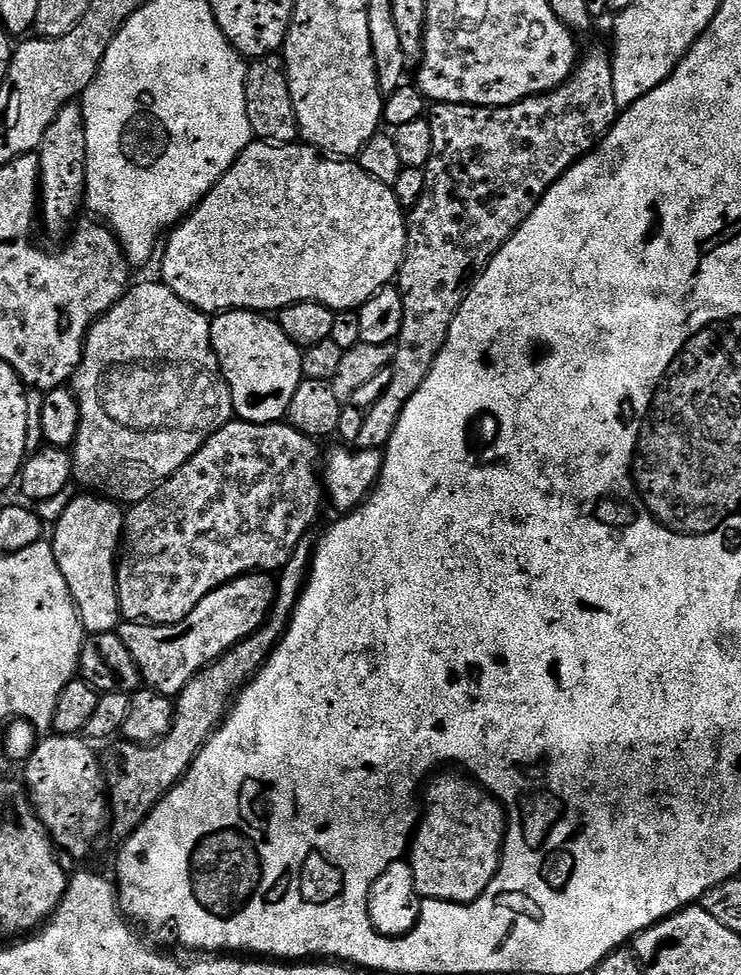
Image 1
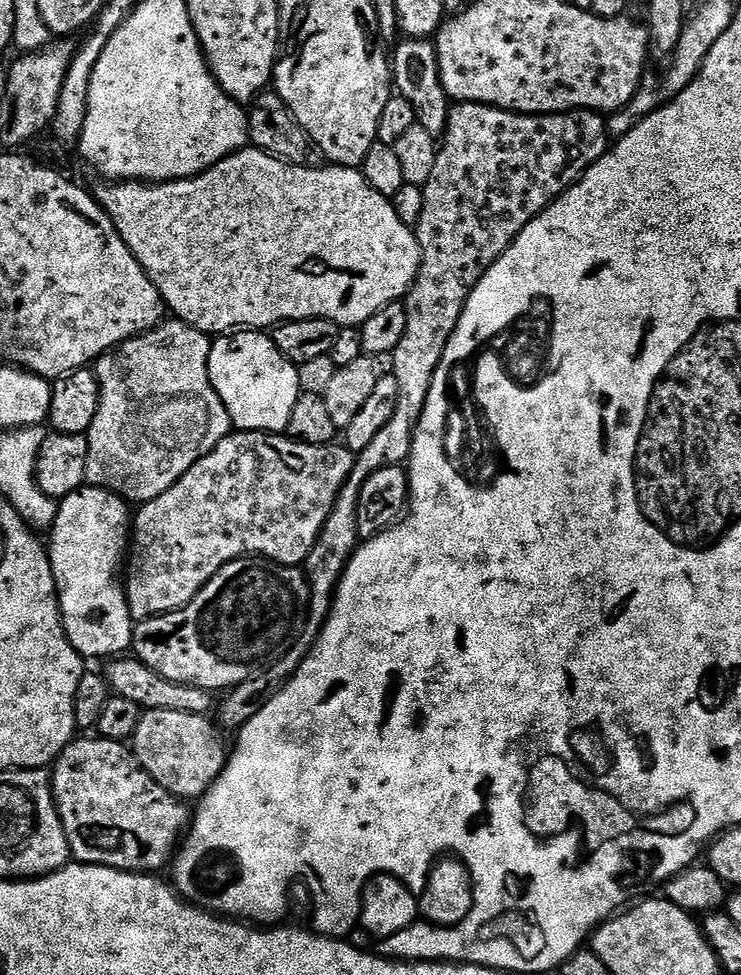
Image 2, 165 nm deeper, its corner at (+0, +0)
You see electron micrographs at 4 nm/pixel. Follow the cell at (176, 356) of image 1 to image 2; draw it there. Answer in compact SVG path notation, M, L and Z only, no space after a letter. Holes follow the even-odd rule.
M168 318L149 332L143 332L140 336L132 336L128 340L123 340L117 348L111 348L109 352L104 353L95 361L96 381L100 383L100 405L98 406L98 414L94 414L94 422L90 422L86 433L88 437L86 481L91 487L107 488L115 496L120 496L126 502L131 502L136 506L145 504L158 498L158 494L166 494L166 490L170 490L170 486L174 486L174 482L178 482L178 478L182 478L182 474L186 474L186 470L190 470L190 466L194 466L194 462L198 462L206 454L210 454L210 450L214 450L214 446L218 446L218 442L222 442L222 438L229 436L233 431L232 419L222 398L218 398L208 373L208 359L211 349L212 340L209 333L190 326L185 320Z

